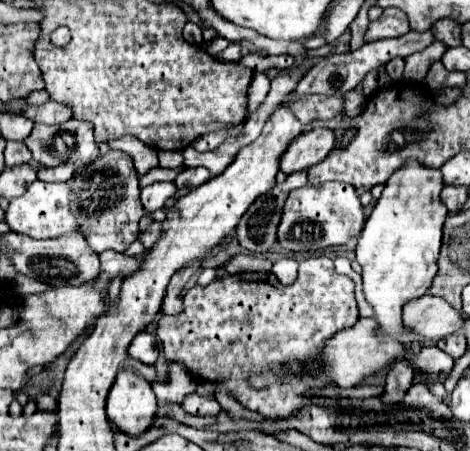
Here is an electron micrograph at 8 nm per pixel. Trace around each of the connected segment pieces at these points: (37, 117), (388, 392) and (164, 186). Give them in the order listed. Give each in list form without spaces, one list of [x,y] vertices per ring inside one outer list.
[[[48,100],[46,104],[42,106],[34,106],[34,104],[28,104],[20,110],[22,116],[28,116],[30,120],[34,122],[42,122],[42,124],[62,124],[66,120],[72,118],[72,112],[68,106],[60,106],[58,102],[54,100]]]
[[[406,360],[394,362],[386,376],[386,388],[384,388],[382,400],[388,404],[400,402],[404,398],[404,394],[408,392],[408,388],[412,386],[412,378],[414,378],[414,370],[412,370],[410,362],[406,362]]]
[[[156,182],[142,188],[140,198],[146,212],[156,212],[156,210],[164,210],[164,202],[174,194],[176,194],[174,182]]]

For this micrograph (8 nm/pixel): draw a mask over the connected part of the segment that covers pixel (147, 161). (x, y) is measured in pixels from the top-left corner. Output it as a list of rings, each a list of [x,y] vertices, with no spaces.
[[[122,136],[116,140],[108,142],[112,150],[122,150],[126,154],[130,154],[134,158],[134,166],[140,174],[146,174],[150,168],[158,166],[158,158],[156,158],[156,150],[152,150],[150,146],[146,146],[144,142],[140,142],[138,138],[132,136]]]

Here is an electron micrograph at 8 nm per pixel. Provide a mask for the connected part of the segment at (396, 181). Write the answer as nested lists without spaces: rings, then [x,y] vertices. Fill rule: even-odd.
[[[408,160],[396,174],[386,182],[386,188],[374,206],[372,214],[366,220],[366,226],[362,230],[362,236],[358,238],[356,246],[356,260],[362,266],[362,280],[364,280],[364,298],[374,310],[374,320],[378,324],[376,336],[380,340],[394,338],[400,344],[412,344],[414,332],[410,328],[404,328],[402,324],[402,308],[406,302],[416,300],[424,296],[438,272],[438,252],[442,244],[442,224],[448,216],[448,210],[440,202],[440,190],[442,190],[442,174],[438,170],[428,170],[416,160]]]

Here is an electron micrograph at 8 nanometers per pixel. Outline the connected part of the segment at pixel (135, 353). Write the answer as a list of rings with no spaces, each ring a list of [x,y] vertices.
[[[138,332],[128,348],[128,354],[144,364],[154,364],[158,358],[158,342],[150,332]]]

